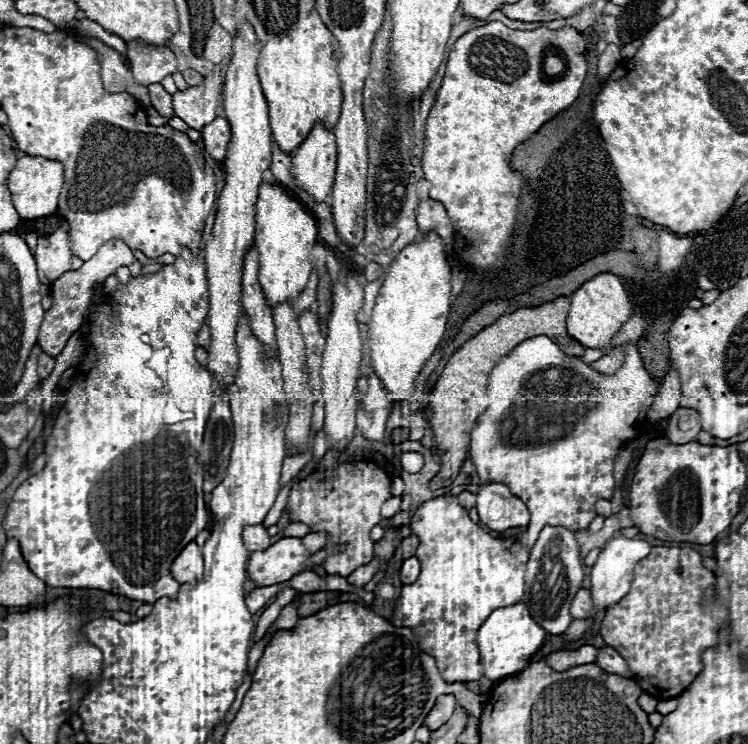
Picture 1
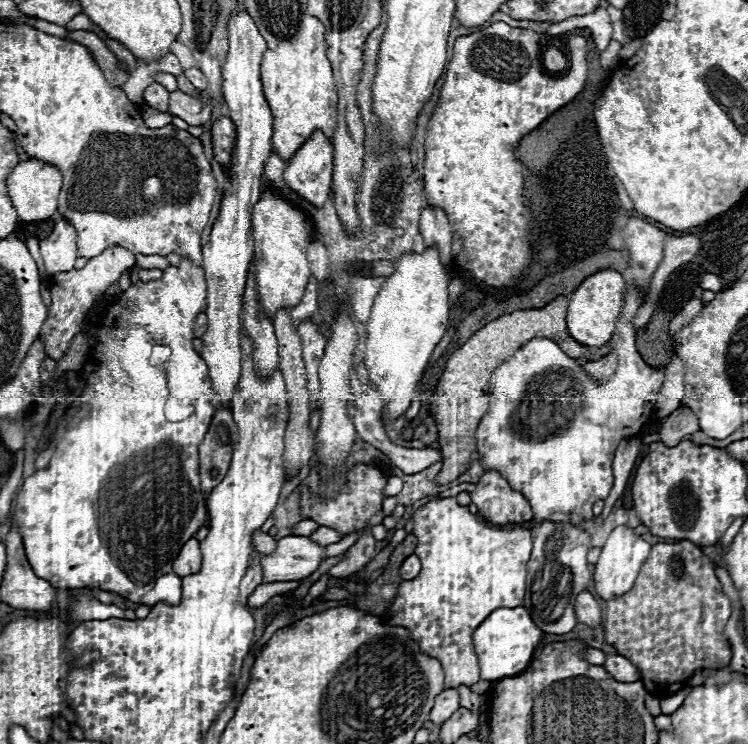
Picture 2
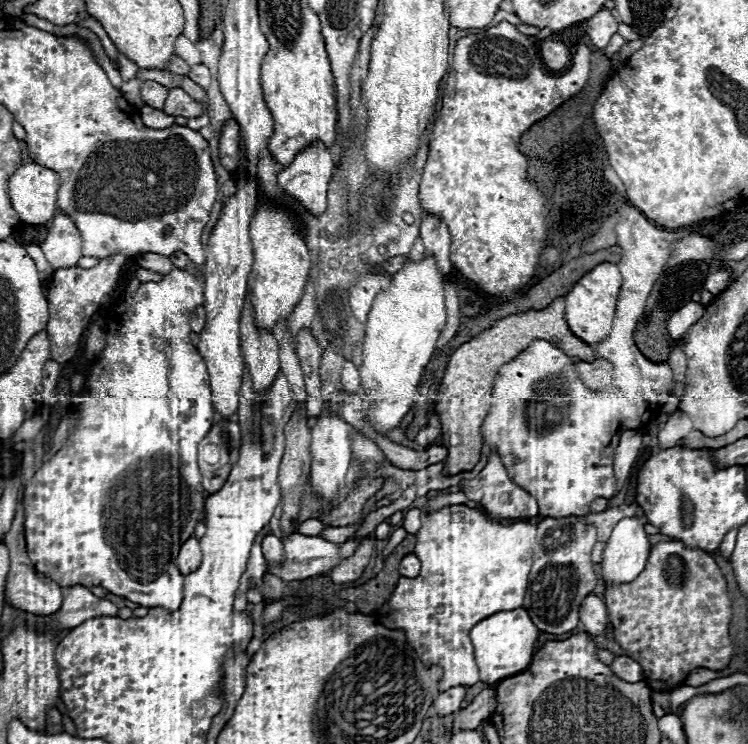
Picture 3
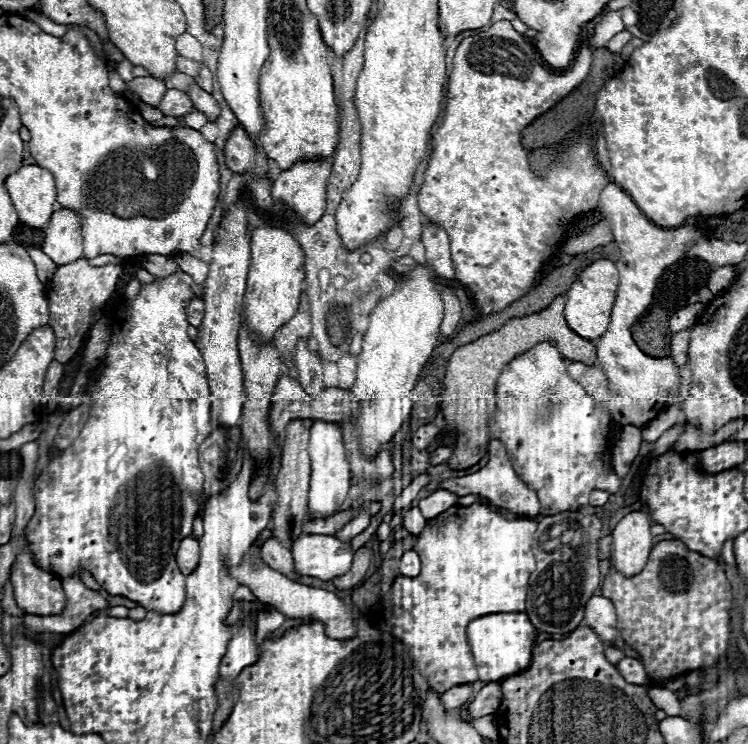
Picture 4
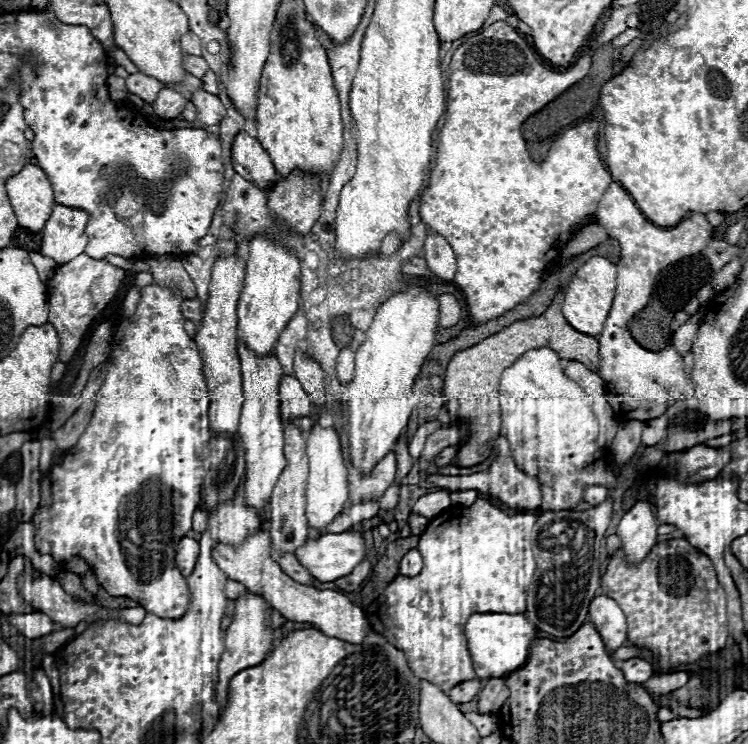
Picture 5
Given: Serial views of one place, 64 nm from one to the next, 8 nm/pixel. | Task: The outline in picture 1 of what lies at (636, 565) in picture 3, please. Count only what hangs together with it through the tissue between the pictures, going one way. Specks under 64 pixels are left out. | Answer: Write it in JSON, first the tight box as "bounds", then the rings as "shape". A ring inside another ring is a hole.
{"bounds":[592,536,650,612],"shape":[[[614,536],[606,542],[606,546],[602,548],[596,564],[592,566],[592,602],[596,612],[604,610],[612,604],[616,604],[620,598],[624,598],[632,586],[632,576],[634,576],[634,566],[638,560],[646,558],[650,554],[650,544],[644,540],[634,540],[634,538],[626,538],[626,536]]]}

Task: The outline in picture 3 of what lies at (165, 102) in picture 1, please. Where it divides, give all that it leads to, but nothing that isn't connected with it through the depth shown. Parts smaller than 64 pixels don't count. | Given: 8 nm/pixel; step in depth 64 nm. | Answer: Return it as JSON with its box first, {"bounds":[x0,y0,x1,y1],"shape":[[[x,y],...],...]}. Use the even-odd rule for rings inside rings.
{"bounds":[140,80,168,110],"shape":[[[146,80],[146,82],[142,82],[140,94],[142,94],[142,100],[148,106],[162,110],[164,108],[164,98],[168,94],[168,88],[162,86],[162,84],[158,84],[158,82],[154,82],[154,80]]]}

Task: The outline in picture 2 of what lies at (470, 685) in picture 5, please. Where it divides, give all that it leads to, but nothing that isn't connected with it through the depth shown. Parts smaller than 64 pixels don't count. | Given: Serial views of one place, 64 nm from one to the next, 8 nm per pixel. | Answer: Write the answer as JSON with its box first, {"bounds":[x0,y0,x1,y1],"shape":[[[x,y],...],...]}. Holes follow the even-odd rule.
{"bounds":[430,688,460,724],"shape":[[[448,688],[444,692],[440,692],[434,700],[434,708],[430,712],[430,720],[436,724],[442,724],[444,720],[448,720],[456,710],[460,708],[460,696],[456,688]]]}

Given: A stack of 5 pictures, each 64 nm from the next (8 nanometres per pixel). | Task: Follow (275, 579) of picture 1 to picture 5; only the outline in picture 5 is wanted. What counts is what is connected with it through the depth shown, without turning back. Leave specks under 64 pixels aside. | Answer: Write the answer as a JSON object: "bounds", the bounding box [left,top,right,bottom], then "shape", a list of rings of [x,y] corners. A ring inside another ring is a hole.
{"bounds":[296,532,368,582],"shape":[[[362,532],[322,534],[296,552],[300,564],[320,582],[334,582],[348,576],[366,556],[368,546]]]}

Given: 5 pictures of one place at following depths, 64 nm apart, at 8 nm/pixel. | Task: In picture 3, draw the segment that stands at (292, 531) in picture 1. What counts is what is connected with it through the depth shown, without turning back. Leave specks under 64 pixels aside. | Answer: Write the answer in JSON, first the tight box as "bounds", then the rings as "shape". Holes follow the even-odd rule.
{"bounds":[298,518,328,536],"shape":[[[312,518],[312,520],[302,522],[302,524],[298,526],[298,532],[300,532],[300,534],[306,534],[306,536],[318,536],[318,534],[322,534],[326,528],[328,528],[328,524]]]}

